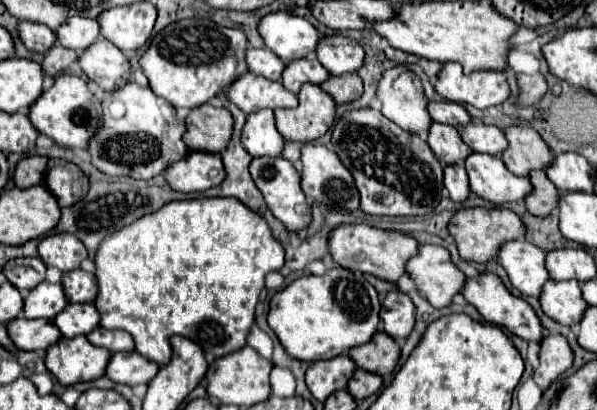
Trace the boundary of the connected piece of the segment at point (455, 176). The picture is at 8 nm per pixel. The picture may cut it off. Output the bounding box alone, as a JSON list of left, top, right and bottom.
[444,163,470,203]

